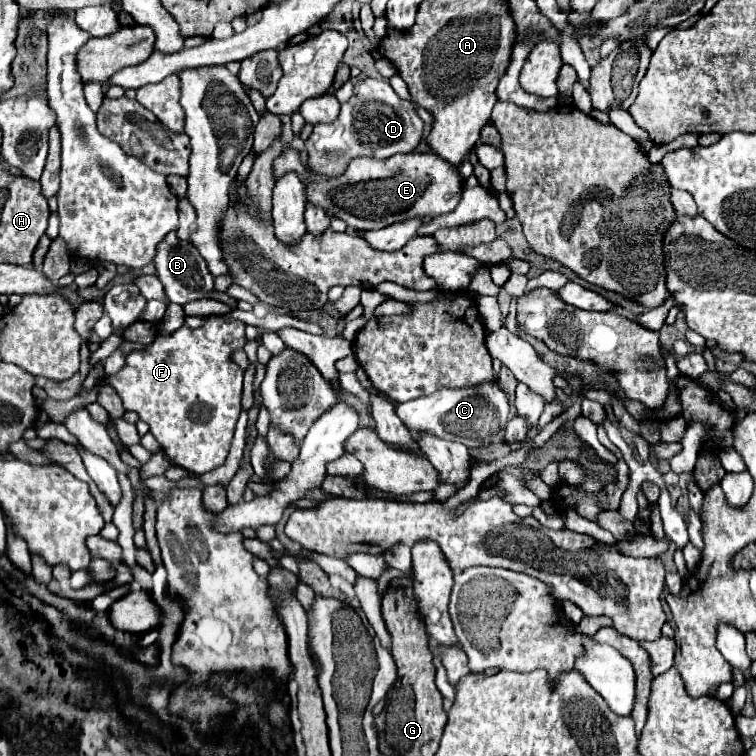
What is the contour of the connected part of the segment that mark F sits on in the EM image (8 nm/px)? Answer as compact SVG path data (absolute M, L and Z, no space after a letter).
M209 317L203 327L189 329L183 325L173 335L157 335L145 351L131 351L125 365L115 375L105 375L103 385L111 385L123 401L127 411L135 411L141 421L149 425L149 431L159 441L171 463L203 475L221 467L229 455L235 423L241 413L243 369L235 365L229 355L245 345L245 325L241 321L225 321L223 317Z

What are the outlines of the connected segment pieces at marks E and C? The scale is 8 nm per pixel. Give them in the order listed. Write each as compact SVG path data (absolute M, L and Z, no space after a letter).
M285 149L273 161L273 175L279 179L289 171L295 171L305 183L307 203L321 207L327 215L343 219L357 231L377 231L413 217L433 219L451 213L463 191L459 171L433 153L405 153L389 159L357 157L349 163L343 175L319 177L307 165L303 167L297 149Z
M493 381L493 385L481 385L477 389L439 389L429 397L417 397L399 403L395 413L413 433L429 433L439 439L457 441L469 449L475 449L495 445L503 439L509 403L507 395L499 387L499 381Z

